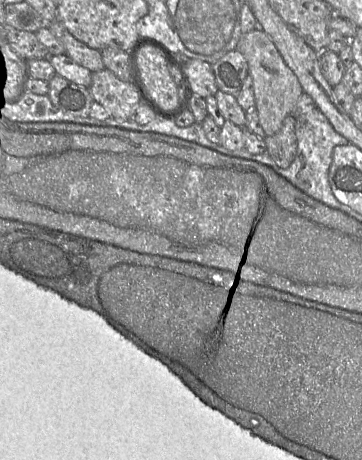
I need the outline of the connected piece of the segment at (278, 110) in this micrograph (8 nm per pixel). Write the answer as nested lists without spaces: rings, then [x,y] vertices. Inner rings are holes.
[[[259,27],[241,35],[236,49],[242,53],[252,78],[255,109],[261,126],[261,134],[271,136],[279,131],[284,119],[293,113],[293,108],[303,93],[298,78],[286,65],[273,41]]]

